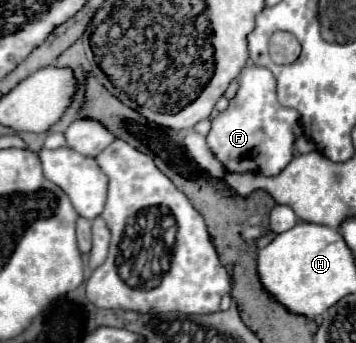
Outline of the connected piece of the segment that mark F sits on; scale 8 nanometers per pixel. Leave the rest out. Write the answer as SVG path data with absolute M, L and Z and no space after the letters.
M247 65L239 75L239 91L231 99L229 109L211 121L207 145L229 173L257 171L263 175L277 175L293 157L295 135L301 133L299 113L287 109L277 101L275 77L269 69Z

